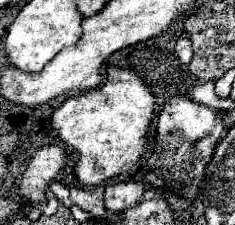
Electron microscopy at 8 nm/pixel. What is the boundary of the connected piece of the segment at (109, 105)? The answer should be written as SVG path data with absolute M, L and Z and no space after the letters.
M117 66L109 70L107 84L101 88L67 98L53 114L53 128L59 132L59 138L77 152L77 180L87 186L97 186L129 172L145 152L155 104L155 96L143 80L135 72Z

